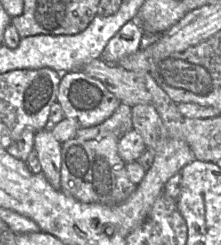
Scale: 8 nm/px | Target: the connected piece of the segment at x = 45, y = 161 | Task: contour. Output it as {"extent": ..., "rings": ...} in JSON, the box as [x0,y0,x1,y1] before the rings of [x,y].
{"extent":[34,127,61,189],"rings":[[[49,127],[34,135],[34,149],[37,151],[41,172],[55,189],[61,188],[61,145]]]}

